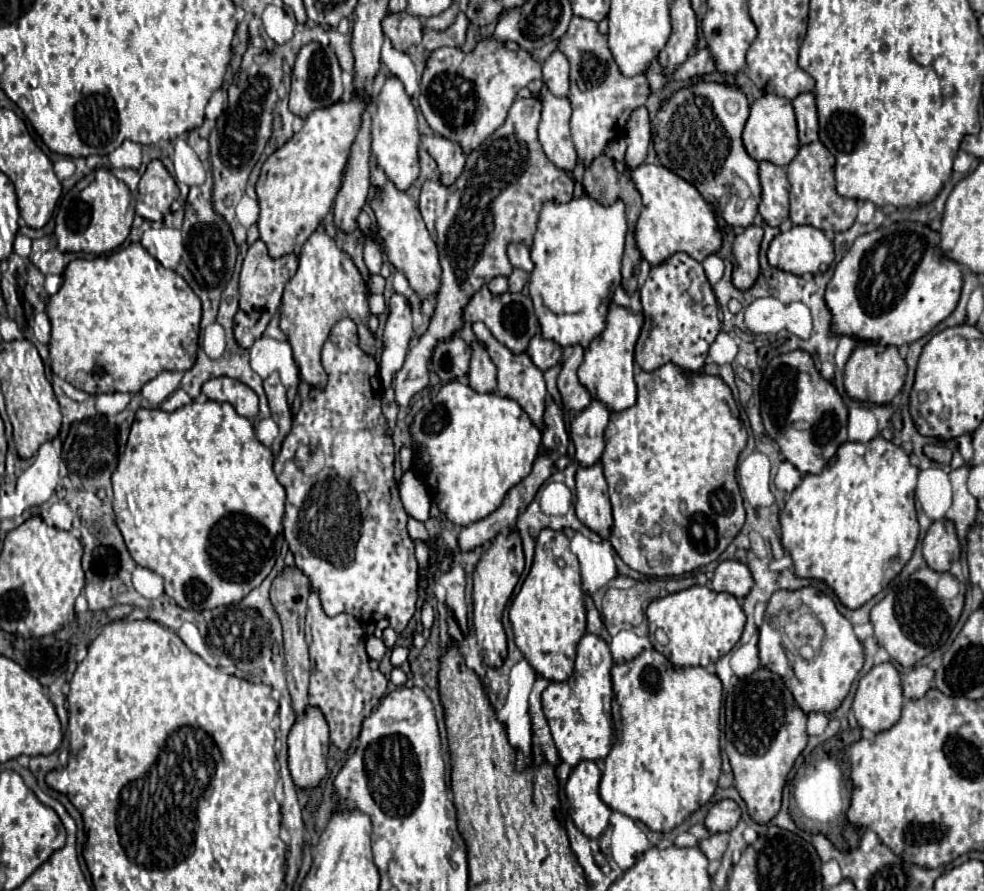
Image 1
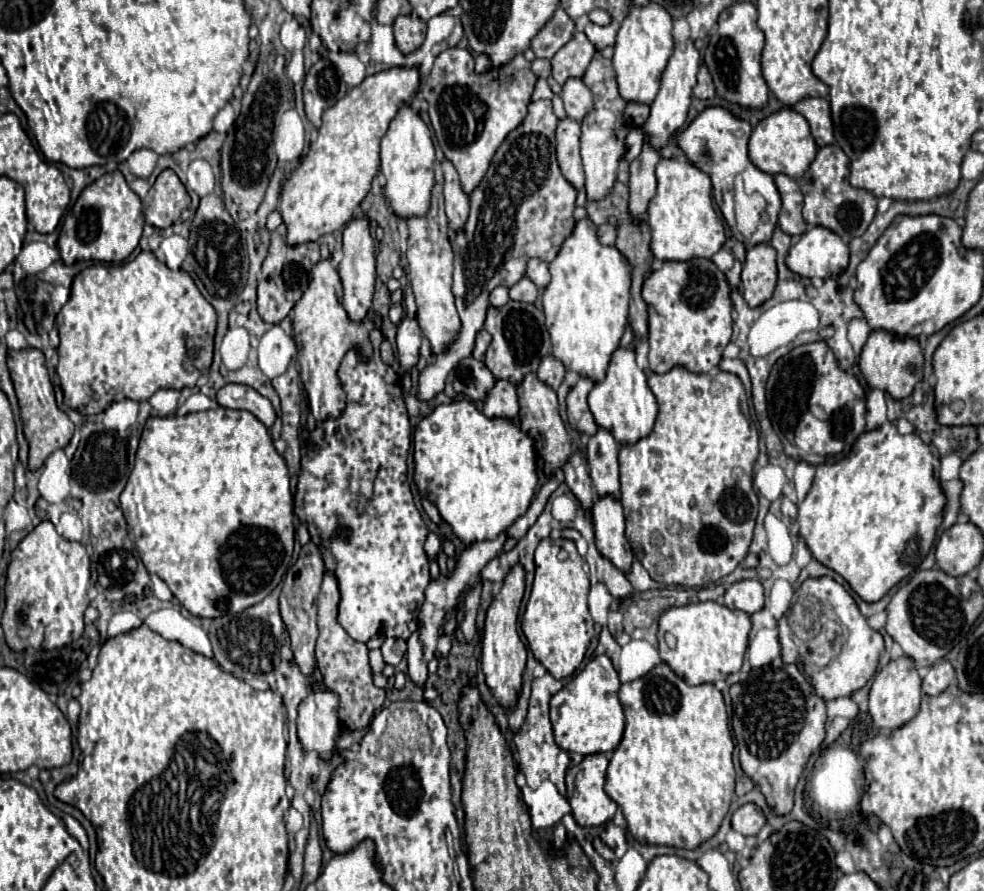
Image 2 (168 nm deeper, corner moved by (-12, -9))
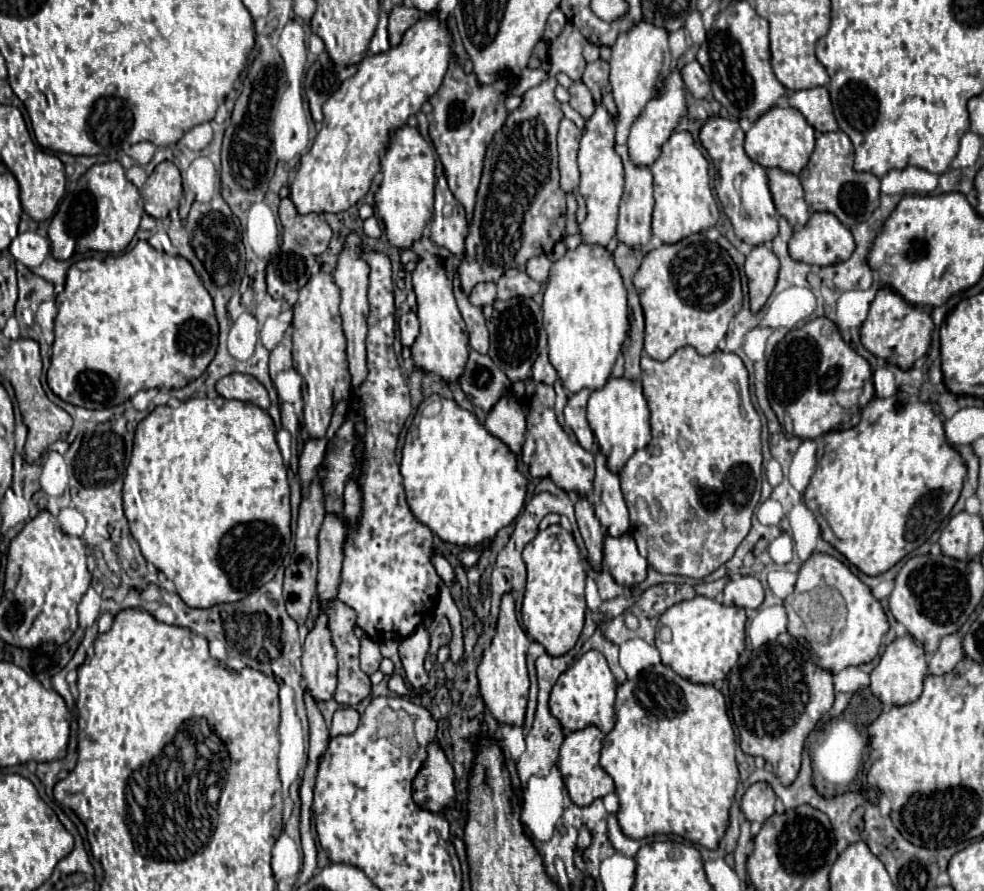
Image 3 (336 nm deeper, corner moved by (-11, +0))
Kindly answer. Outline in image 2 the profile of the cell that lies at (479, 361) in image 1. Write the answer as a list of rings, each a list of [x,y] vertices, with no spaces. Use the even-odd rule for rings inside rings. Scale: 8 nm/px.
[[[497,380],[495,388],[487,394],[487,398],[483,402],[483,414],[487,418],[517,420],[519,402],[517,402],[515,386],[513,384],[507,384],[503,380]]]

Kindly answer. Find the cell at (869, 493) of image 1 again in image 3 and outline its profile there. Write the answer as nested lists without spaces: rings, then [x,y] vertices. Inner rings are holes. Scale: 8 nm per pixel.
[[[898,391],[896,395],[888,397],[888,399],[872,399],[860,417],[860,423],[848,431],[840,431],[840,433],[826,433],[822,437],[816,439],[818,443],[818,453],[816,453],[816,471],[810,479],[810,485],[804,491],[804,505],[814,513],[814,517],[818,519],[820,531],[822,531],[822,539],[828,541],[834,549],[838,549],[852,565],[856,565],[862,573],[876,577],[886,573],[888,569],[892,569],[900,559],[904,559],[908,553],[912,553],[914,549],[918,549],[944,521],[944,517],[950,513],[950,509],[954,507],[954,503],[960,497],[960,489],[962,489],[962,481],[966,477],[966,467],[962,463],[962,457],[956,453],[954,447],[948,445],[944,429],[942,429],[942,421],[938,415],[932,413],[932,407],[928,403],[920,403],[916,395],[910,395],[906,391]]]

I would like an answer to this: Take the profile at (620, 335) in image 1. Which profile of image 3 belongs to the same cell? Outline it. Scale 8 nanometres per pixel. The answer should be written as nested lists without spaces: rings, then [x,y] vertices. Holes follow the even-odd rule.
[[[610,377],[604,387],[594,389],[588,399],[588,423],[594,431],[596,443],[608,457],[608,469],[620,471],[636,449],[650,441],[650,409],[640,381],[626,377]]]

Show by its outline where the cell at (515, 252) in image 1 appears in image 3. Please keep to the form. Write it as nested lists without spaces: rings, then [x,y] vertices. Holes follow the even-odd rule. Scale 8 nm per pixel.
[[[546,255],[532,257],[532,259],[526,263],[526,273],[528,273],[528,275],[534,279],[534,281],[544,283],[544,281],[548,281],[550,265],[552,265],[552,261],[550,261]]]

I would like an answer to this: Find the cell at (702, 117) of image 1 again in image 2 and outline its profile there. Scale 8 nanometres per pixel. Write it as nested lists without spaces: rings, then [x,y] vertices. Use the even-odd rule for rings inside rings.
[[[713,106],[713,108],[707,108],[703,110],[693,122],[691,126],[679,136],[677,144],[683,148],[687,160],[691,164],[695,164],[699,170],[703,170],[705,174],[709,174],[712,183],[712,196],[716,200],[723,216],[725,216],[725,222],[729,224],[729,228],[733,230],[735,238],[741,240],[745,246],[755,246],[755,244],[763,244],[767,240],[771,240],[771,234],[777,226],[777,212],[779,212],[779,198],[777,198],[777,204],[769,204],[767,206],[767,220],[761,222],[759,230],[751,236],[751,238],[743,238],[735,226],[735,208],[733,208],[733,178],[741,172],[759,172],[763,174],[761,170],[757,170],[749,156],[747,156],[747,142],[749,142],[749,136],[751,136],[751,124],[745,122],[745,120],[739,120],[735,116],[731,116],[727,110],[719,108],[719,106]]]

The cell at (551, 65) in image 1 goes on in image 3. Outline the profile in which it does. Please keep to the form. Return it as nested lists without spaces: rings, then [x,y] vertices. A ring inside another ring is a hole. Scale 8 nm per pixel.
[[[574,81],[568,93],[570,93],[570,101],[568,101],[570,107],[574,107],[584,119],[588,119],[594,113],[594,101],[588,87],[582,81]]]

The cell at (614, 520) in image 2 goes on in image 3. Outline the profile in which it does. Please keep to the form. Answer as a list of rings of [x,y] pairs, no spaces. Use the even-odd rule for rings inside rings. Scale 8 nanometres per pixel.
[[[628,533],[620,537],[606,535],[602,563],[608,567],[608,571],[620,585],[630,587],[646,579],[648,563],[638,553],[636,543]]]

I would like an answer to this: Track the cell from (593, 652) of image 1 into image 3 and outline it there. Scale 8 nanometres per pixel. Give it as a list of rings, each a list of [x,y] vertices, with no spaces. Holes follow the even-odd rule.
[[[596,649],[584,653],[574,667],[566,669],[550,693],[550,713],[568,731],[582,731],[586,727],[598,727],[602,733],[610,733],[614,727],[614,697],[616,679],[608,669],[604,655]]]

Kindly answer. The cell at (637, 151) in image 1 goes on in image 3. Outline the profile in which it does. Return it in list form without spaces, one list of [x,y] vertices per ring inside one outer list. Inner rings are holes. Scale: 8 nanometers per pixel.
[[[626,163],[626,187],[620,201],[620,217],[616,235],[618,241],[644,249],[650,241],[650,219],[652,219],[652,173],[644,165]]]

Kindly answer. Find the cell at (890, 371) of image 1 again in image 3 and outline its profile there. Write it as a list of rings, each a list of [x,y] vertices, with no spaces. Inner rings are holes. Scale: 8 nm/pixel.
[[[880,289],[876,293],[876,299],[870,305],[870,313],[860,329],[860,339],[862,339],[862,345],[872,355],[884,359],[890,365],[900,367],[902,371],[908,371],[918,357],[926,355],[932,329],[934,329],[934,323],[922,307],[908,305],[900,295],[896,295],[890,289]]]

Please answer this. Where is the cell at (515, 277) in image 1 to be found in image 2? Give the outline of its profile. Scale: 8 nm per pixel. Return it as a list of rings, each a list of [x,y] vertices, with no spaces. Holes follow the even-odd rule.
[[[527,276],[509,288],[509,298],[519,300],[519,302],[535,302],[537,294],[539,294],[537,286]]]

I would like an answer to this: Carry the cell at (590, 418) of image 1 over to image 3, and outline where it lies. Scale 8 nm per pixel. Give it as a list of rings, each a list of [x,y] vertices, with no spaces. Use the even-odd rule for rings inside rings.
[[[600,449],[594,453],[594,459],[596,459],[596,477],[590,501],[594,503],[596,517],[600,519],[608,535],[616,537],[628,533],[630,523],[628,523],[628,509],[620,491],[620,477],[608,469],[606,455],[602,455]]]

